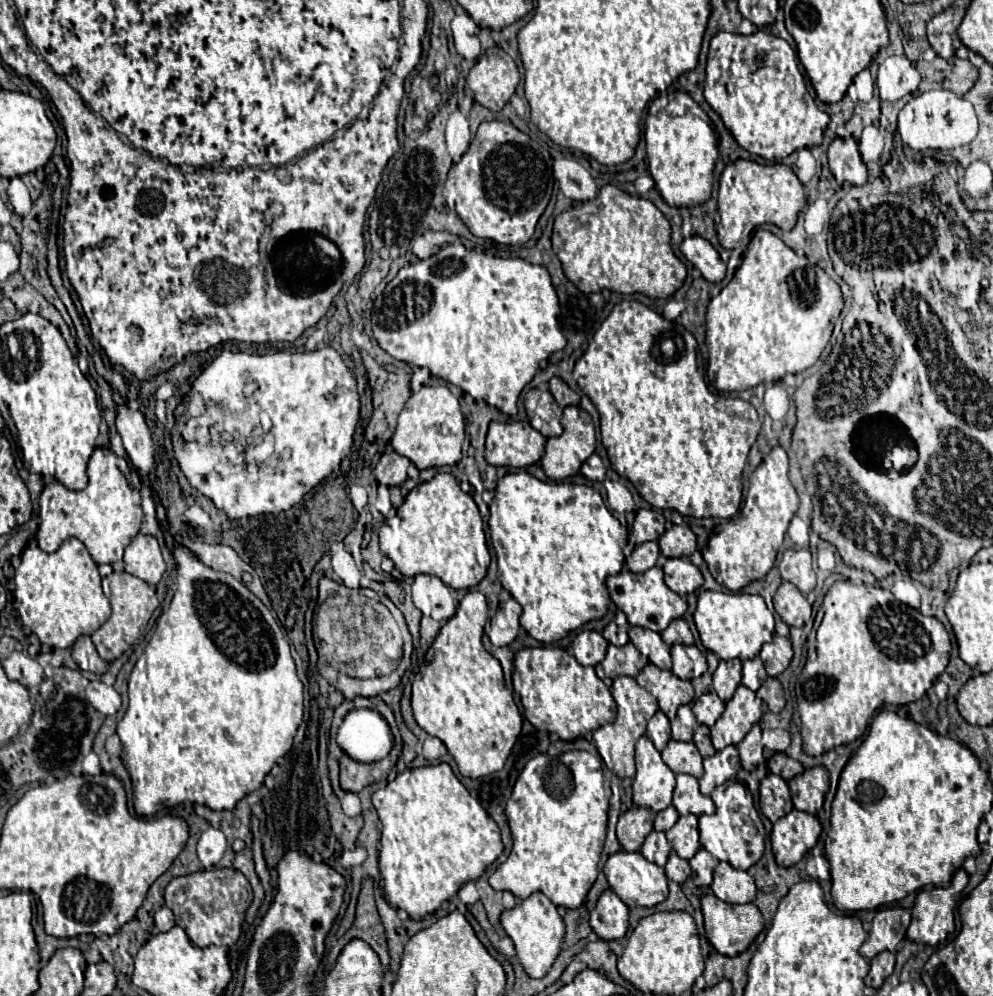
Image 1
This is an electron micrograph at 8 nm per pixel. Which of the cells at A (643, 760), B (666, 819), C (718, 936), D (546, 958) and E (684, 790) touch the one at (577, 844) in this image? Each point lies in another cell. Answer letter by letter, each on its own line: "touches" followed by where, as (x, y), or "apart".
A: apart
B: apart
C: apart
D: touches (543, 895)
E: apart

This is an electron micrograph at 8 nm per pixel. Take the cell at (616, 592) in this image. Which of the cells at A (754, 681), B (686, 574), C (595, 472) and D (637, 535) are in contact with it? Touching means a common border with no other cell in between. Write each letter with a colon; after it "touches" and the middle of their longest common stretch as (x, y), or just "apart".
A: apart
B: touches (669, 587)
C: apart
D: apart

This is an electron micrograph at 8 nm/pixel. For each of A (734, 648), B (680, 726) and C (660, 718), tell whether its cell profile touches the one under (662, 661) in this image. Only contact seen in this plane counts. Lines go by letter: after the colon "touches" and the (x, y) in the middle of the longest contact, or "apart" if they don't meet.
A: apart
B: apart
C: apart

